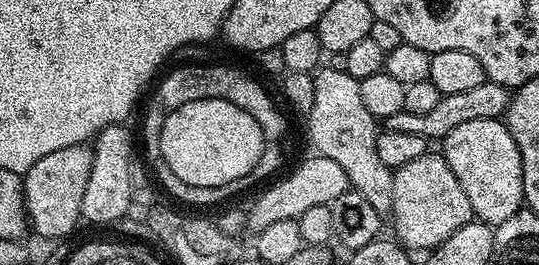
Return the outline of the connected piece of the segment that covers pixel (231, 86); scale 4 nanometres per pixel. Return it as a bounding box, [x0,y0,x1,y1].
[139,64,285,208]

